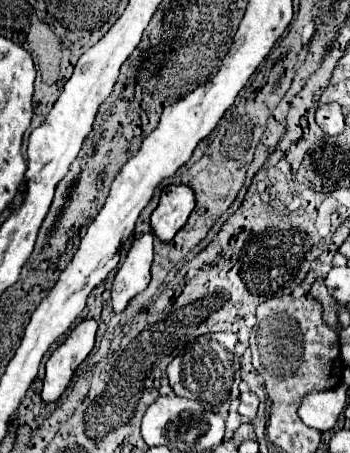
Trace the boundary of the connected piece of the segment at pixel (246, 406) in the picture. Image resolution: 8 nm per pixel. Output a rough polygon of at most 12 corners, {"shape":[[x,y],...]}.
{"shape":[[251,390],[241,392],[237,412],[249,420],[257,416],[259,398]]}

